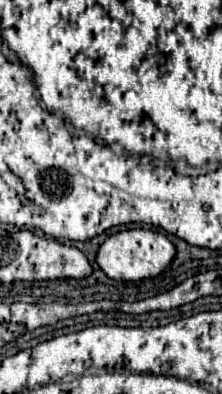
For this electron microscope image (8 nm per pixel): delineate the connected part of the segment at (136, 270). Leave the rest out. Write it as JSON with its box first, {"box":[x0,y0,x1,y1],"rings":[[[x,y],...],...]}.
{"box":[97,228,175,280],"rings":[[[129,228],[111,234],[97,250],[97,266],[113,280],[145,280],[161,274],[173,260],[175,246],[167,236],[147,230],[147,228]]]}

